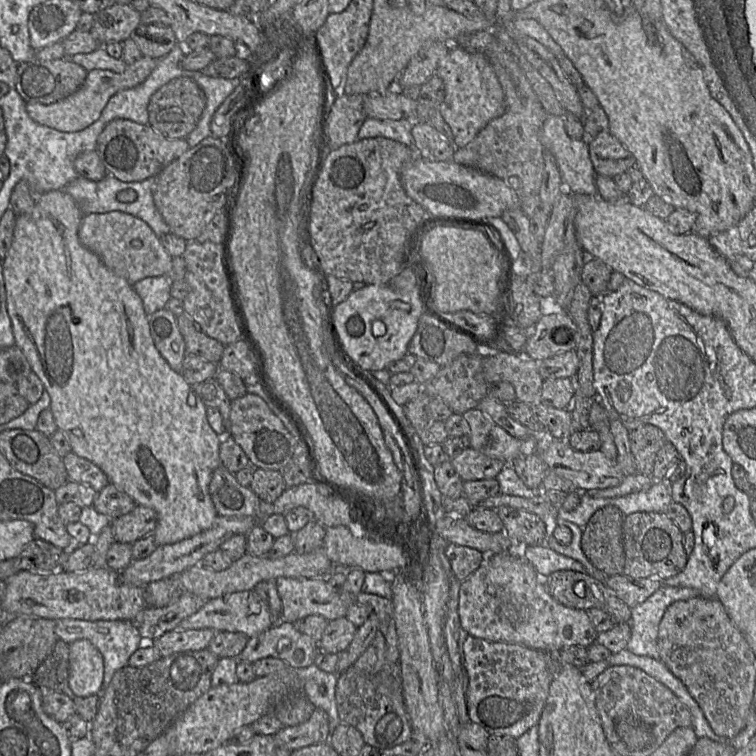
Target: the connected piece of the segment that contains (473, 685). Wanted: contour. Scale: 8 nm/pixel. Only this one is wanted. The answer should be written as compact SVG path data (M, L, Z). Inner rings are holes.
M468 634L463 644L463 666L468 676L466 701L470 720L481 725L491 735L514 739L537 725L550 684L560 668L561 661L555 654L515 643L491 642Z

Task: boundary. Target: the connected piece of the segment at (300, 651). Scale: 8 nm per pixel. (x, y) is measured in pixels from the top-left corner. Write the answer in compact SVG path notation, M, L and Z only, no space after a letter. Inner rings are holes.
M279 621L264 632L250 637L238 661L254 663L259 659L281 659L293 669L314 664L321 651L319 642L298 631L293 623Z

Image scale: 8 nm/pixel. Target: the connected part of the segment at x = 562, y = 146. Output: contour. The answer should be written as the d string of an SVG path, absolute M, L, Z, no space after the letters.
M547 116L540 131L540 141L553 154L565 190L571 194L597 195L596 172L590 159L589 146L582 139L574 140L568 136L564 116Z

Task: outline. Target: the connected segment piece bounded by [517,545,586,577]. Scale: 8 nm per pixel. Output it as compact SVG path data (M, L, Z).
M546 545L519 546L517 553L535 568L540 577L547 577L558 570L586 572L579 561L559 554Z

